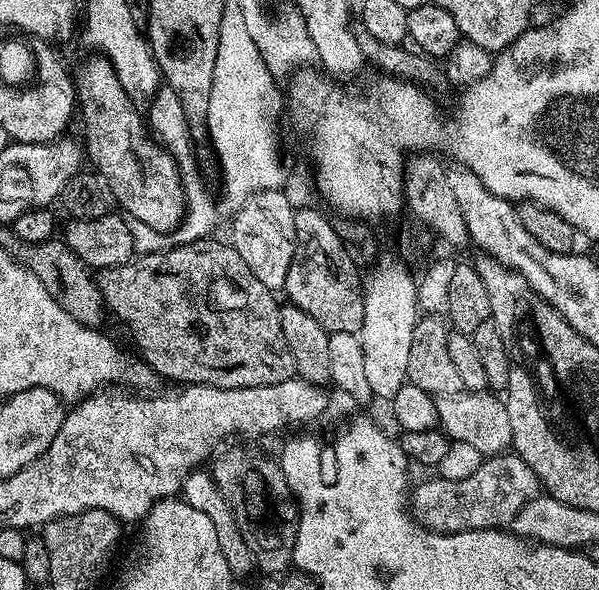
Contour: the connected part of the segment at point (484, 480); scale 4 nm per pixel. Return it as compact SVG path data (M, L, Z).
M494 454L483 459L482 465L475 473L468 474L468 478L459 480L444 480L433 478L426 480L423 484L415 483L408 496L408 507L414 521L422 528L433 532L439 532L447 536L457 532L471 532L472 530L484 530L485 528L505 529L513 525L516 514L524 510L528 502L532 502L540 494L540 485L532 466L524 462L517 454Z

